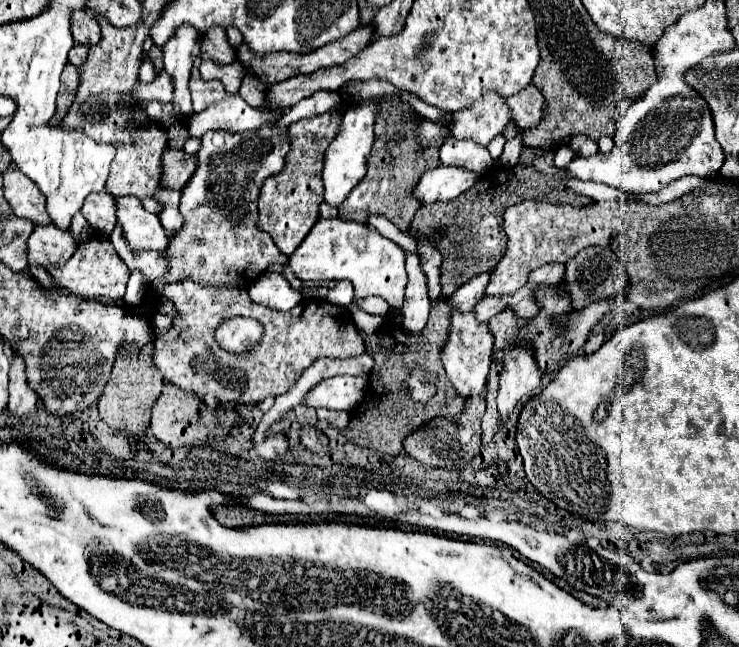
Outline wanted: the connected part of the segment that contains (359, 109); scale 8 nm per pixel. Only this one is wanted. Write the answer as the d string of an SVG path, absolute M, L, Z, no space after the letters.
M361 99L359 102L347 108L343 116L341 132L335 136L335 140L329 144L325 152L325 166L323 166L323 184L325 184L325 202L331 206L339 206L349 192L365 178L367 170L367 158L373 144L373 124L375 124L375 112L377 104L374 99Z

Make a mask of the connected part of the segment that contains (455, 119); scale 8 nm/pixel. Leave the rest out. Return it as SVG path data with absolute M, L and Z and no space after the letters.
M497 92L483 94L473 106L449 116L449 130L455 138L471 138L487 146L511 122L511 110Z

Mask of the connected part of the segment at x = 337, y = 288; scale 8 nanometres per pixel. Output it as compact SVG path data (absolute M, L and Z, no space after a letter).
M339 280L333 284L333 288L327 294L327 302L333 302L337 306L349 306L353 300L353 284L349 280Z

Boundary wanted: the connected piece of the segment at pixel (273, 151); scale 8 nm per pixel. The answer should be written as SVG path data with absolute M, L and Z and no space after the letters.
M279 120L265 122L259 130L245 134L225 134L223 130L209 132L201 138L201 150L197 154L197 172L189 180L189 186L181 192L181 214L185 216L185 224L181 232L177 232L171 240L169 252L169 274L167 282L179 282L181 278L193 278L205 286L235 286L247 290L255 278L265 272L269 264L283 264L287 256L277 250L271 236L257 228L257 200L263 182L269 176L275 176L285 166L285 156L289 152L289 134L287 126L279 126Z

